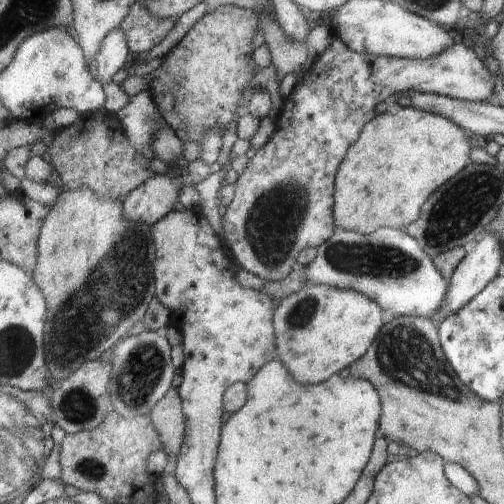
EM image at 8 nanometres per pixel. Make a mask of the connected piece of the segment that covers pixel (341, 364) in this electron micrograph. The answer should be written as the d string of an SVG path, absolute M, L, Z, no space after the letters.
M304 283L297 292L283 298L274 311L275 344L278 348L278 361L291 372L296 382L318 384L331 378L340 370L355 364L371 349L372 342L379 337L386 314L375 300L354 290L340 290L324 284Z

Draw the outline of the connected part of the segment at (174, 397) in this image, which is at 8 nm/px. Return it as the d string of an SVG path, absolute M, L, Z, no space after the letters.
M172 388L167 398L152 410L151 420L164 440L165 451L180 457L188 435L188 420L184 414L183 398L179 388Z

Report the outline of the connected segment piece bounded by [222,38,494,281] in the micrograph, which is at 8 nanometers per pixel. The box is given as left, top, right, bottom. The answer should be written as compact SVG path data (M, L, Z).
M336 38L324 52L320 58L318 58L310 68L306 68L301 74L299 82L294 86L292 93L288 98L284 100L284 103L280 106L277 119L275 121L276 128L270 139L260 150L256 150L256 154L252 156L249 160L246 170L239 174L236 182L236 192L234 192L234 198L232 198L232 203L227 208L227 212L224 216L223 227L224 227L224 237L226 242L228 242L230 248L232 249L232 254L234 258L238 260L240 269L246 270L262 280L282 280L290 274L290 270L296 265L296 258L300 255L300 250L307 249L308 247L318 247L327 242L332 234L335 234L335 223L333 214L333 203L334 203L334 182L335 178L338 176L339 167L343 163L343 159L347 155L347 151L350 149L351 145L358 140L360 134L363 133L364 126L367 125L372 118L376 116L374 108L384 102L388 96L392 94L408 94L411 92L418 93L432 93L438 95L444 95L446 97L451 97L454 99L460 99L468 102L490 102L492 98L492 82L494 82L494 76L490 80L489 70L486 70L480 62L480 58L472 50L468 50L464 44L456 44L452 48L448 48L446 52L440 52L432 58L424 58L424 60L406 60L406 58L392 58L384 56L375 56L374 54L360 54L356 51L352 51L347 44L344 43L339 38Z

